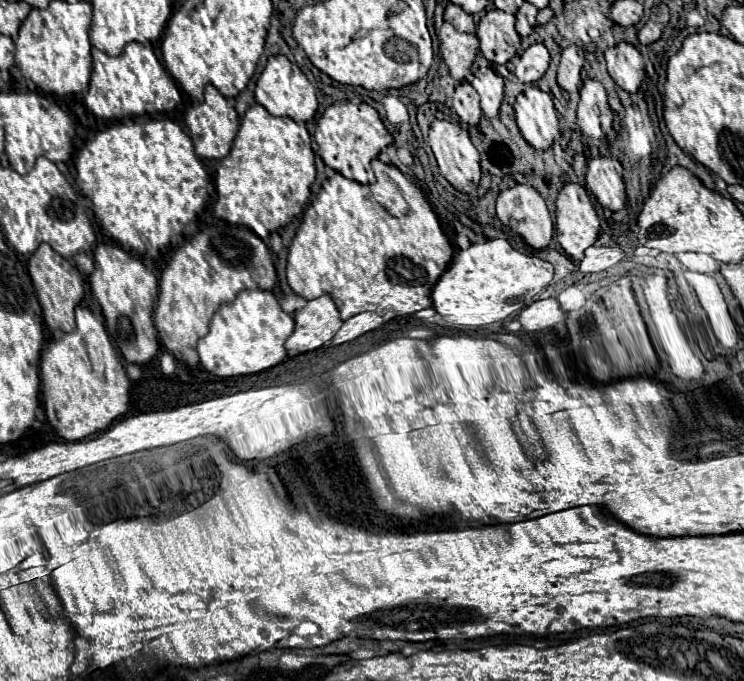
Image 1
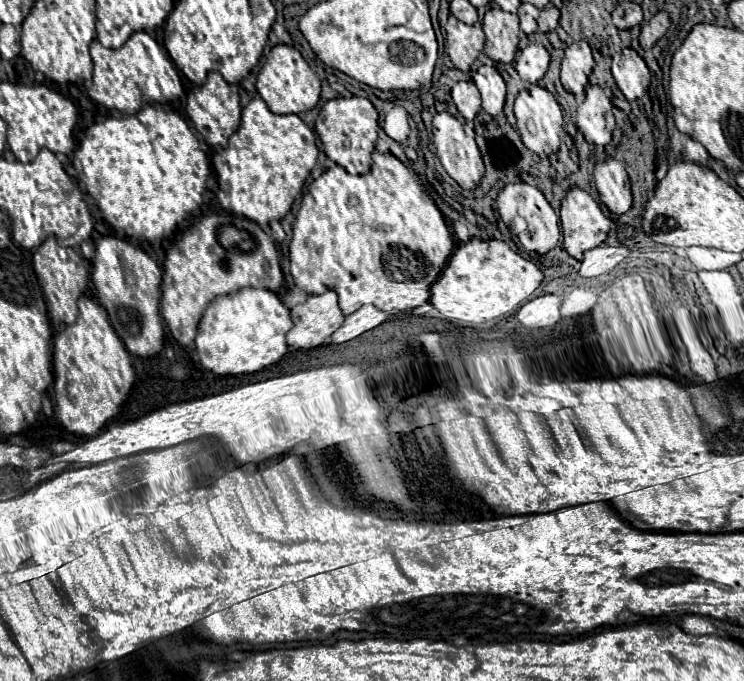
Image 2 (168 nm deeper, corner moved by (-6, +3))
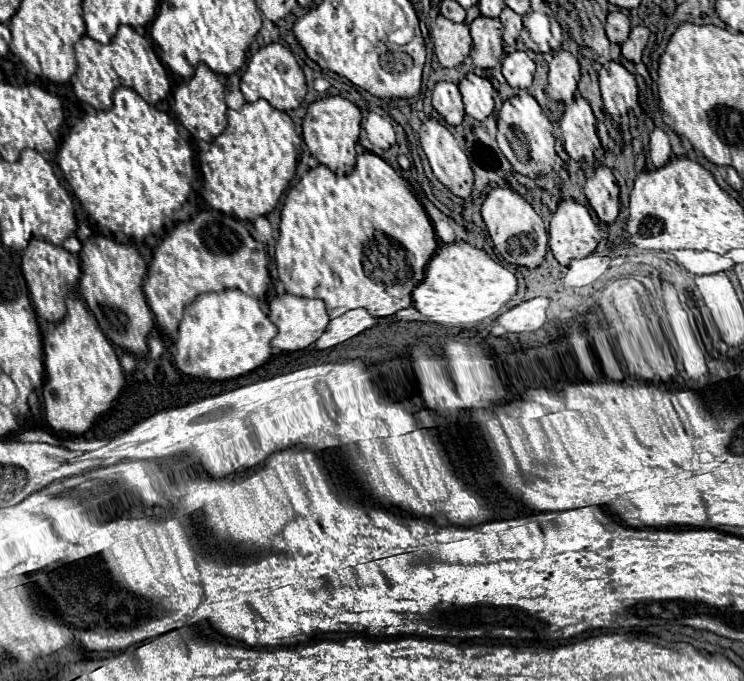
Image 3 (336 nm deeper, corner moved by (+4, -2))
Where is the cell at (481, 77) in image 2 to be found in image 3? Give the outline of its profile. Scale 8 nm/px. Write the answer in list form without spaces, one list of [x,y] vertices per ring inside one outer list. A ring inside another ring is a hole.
[[[468,74],[460,84],[466,114],[476,120],[486,120],[494,110],[494,88],[492,84],[476,74]]]

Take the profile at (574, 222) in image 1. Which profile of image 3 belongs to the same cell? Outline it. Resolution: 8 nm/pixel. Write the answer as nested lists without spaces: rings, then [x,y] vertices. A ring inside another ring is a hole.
[[[562,200],[550,220],[548,233],[554,258],[568,266],[574,258],[592,254],[600,242],[600,228],[586,206],[576,200]]]

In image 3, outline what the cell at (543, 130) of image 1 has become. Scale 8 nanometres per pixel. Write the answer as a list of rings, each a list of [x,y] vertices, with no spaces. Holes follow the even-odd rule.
[[[520,92],[518,96],[508,98],[498,112],[498,146],[504,156],[510,160],[516,172],[526,174],[530,178],[544,176],[552,172],[556,152],[554,152],[554,136],[552,122],[540,108],[540,104],[528,92]]]

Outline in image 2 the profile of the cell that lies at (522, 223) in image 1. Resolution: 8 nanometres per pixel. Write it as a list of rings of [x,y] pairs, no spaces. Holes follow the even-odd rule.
[[[512,183],[512,185],[506,185],[498,193],[496,205],[498,205],[498,213],[500,213],[502,221],[518,237],[518,241],[522,243],[522,247],[526,251],[534,251],[534,253],[540,253],[542,255],[542,253],[548,253],[550,249],[556,247],[556,243],[560,239],[558,215],[554,213],[554,209],[546,201],[546,197],[536,187],[532,187],[528,183]]]

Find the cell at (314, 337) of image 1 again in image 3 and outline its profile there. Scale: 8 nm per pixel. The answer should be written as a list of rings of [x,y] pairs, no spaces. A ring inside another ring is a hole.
[[[284,294],[284,296],[276,296],[268,302],[268,316],[270,320],[276,324],[278,334],[272,340],[274,348],[280,348],[284,352],[296,352],[296,350],[304,350],[310,344],[314,344],[318,340],[318,336],[322,336],[322,332],[326,330],[326,324],[330,322],[328,314],[326,314],[326,306],[322,300],[314,298],[298,298],[292,294]]]

